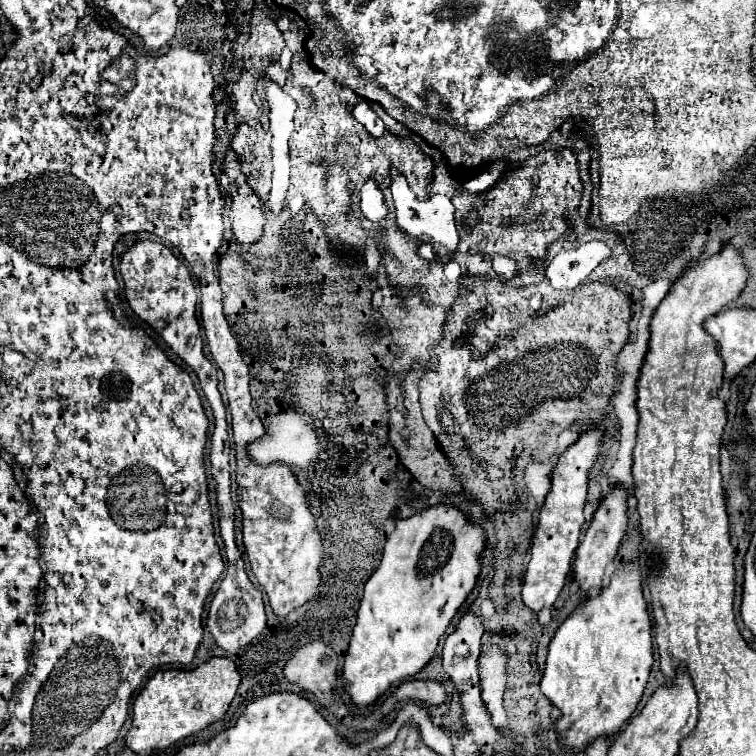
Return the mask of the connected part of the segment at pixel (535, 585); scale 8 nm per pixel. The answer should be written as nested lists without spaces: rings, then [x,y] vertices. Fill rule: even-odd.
[[[603,428],[583,432],[575,444],[571,444],[563,454],[559,454],[559,460],[551,472],[551,490],[539,512],[539,524],[529,550],[531,560],[527,564],[527,572],[523,578],[523,602],[533,612],[551,608],[561,588],[565,586],[565,574],[571,568],[571,558],[575,556],[575,550],[579,546],[581,526],[585,522],[583,508],[587,504],[589,472],[599,458],[603,436],[605,436]]]

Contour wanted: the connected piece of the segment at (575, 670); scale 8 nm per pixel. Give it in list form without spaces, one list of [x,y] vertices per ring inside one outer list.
[[[629,564],[625,570],[613,574],[611,584],[599,592],[599,596],[583,602],[555,632],[549,654],[547,668],[541,678],[541,692],[551,700],[551,704],[561,712],[555,722],[557,740],[567,750],[585,750],[597,738],[613,740],[621,726],[633,716],[649,672],[653,664],[653,638],[651,620],[643,596],[643,576],[639,564]]]

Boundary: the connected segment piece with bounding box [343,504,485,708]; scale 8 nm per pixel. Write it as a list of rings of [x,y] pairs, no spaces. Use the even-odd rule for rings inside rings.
[[[433,506],[411,518],[399,520],[393,534],[385,542],[379,568],[365,584],[363,600],[357,612],[357,624],[343,662],[343,680],[351,702],[357,708],[375,704],[395,682],[415,678],[433,658],[439,638],[445,634],[451,618],[473,590],[479,574],[479,554],[485,548],[485,534],[479,526],[465,520],[453,506]]]

